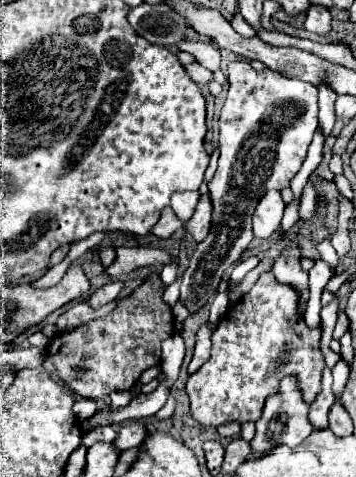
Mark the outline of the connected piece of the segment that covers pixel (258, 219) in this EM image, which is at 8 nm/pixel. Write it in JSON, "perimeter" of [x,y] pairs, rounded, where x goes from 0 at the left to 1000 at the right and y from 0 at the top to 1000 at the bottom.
{"perimeter":[[[756,400],[722,430],[722,442],[711,447],[711,488],[716,497],[750,501],[761,488],[772,488],[789,472],[801,426],[789,417],[784,400]]]}

